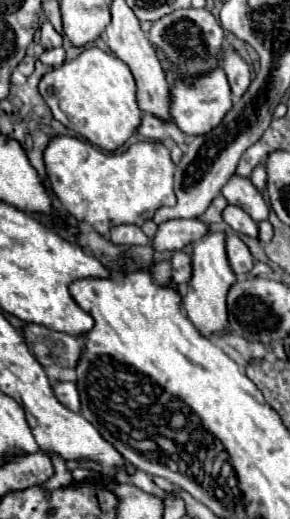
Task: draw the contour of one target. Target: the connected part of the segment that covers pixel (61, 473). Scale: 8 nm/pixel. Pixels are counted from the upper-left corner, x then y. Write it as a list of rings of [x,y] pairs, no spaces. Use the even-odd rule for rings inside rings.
[[[48,453],[48,457],[50,457],[54,466],[54,475],[48,479],[48,485],[44,485],[46,491],[52,491],[56,487],[72,483],[74,479],[72,479],[72,473],[66,467],[66,461],[57,454]]]

